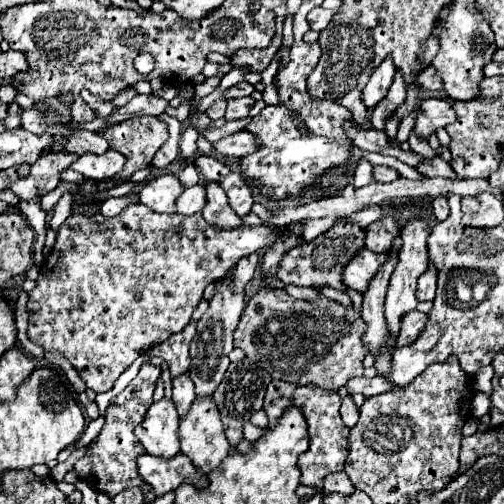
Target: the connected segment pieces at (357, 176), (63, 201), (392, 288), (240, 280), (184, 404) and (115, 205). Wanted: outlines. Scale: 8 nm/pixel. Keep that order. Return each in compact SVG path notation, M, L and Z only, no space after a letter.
M360 160L358 162L358 168L356 168L356 172L354 172L354 178L352 178L352 184L356 186L356 188L360 188L360 186L366 186L366 184L370 184L374 178L372 178L372 164L368 162L368 160Z
M64 192L62 198L58 200L58 204L54 206L54 212L52 212L52 218L50 218L50 228L52 230L58 230L60 224L70 216L70 206L72 206L72 194Z
M414 218L408 222L408 226L402 230L402 248L398 252L398 266L390 278L390 286L388 286L388 294L386 294L386 306L384 306L384 318L388 322L388 332L390 332L390 338L388 338L388 346L396 346L396 338L400 334L400 318L410 312L410 310L416 310L416 280L420 274L426 272L428 268L428 248L426 248L426 240L430 236L430 226L428 226L428 220L424 218Z
M250 254L248 258L240 258L240 262L234 266L234 284L232 284L232 290L244 290L244 286L254 276L258 264L260 264L260 254Z
M180 374L172 380L172 400L176 404L176 410L180 416L184 416L188 412L188 406L194 402L196 394L194 394L194 386L192 380L188 378L188 374Z
M128 194L128 196L122 196L122 198L110 198L110 200L106 200L106 202L102 204L100 214L104 214L106 218L116 216L122 208L126 208L126 206L128 206L128 204L132 204L132 202L138 202L136 194Z

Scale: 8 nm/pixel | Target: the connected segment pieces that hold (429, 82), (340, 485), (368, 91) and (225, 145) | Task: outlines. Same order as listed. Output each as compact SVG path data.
M428 66L426 70L422 70L422 72L418 74L418 80L416 80L416 84L420 84L424 90L432 90L432 92L436 92L436 90L442 90L443 87L442 80L440 80L440 76L436 74L434 66Z
M336 472L336 474L328 474L324 478L324 492L332 494L332 492L340 492L340 494L352 494L354 486L350 482L350 478L344 472Z
M386 58L376 70L374 74L370 76L368 84L364 86L362 90L362 102L368 110L372 110L386 94L388 94L388 88L394 80L394 64L392 64L392 58Z
M236 132L236 134L228 136L228 138L222 138L222 140L214 142L212 146L224 158L240 158L240 154L244 156L244 154L250 154L252 150L256 150L254 142L256 142L256 138L252 134Z

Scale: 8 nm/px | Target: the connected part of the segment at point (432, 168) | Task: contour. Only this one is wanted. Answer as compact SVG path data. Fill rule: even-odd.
M434 156L432 160L424 160L416 170L418 170L422 176L426 176L426 178L434 178L434 176L456 178L456 174L454 174L454 170L450 168L450 164L444 162L440 156Z

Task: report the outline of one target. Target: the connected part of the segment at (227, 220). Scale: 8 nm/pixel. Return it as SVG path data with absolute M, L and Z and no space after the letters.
M206 182L206 206L202 210L202 216L208 224L220 226L220 228L234 228L240 226L240 218L234 214L234 210L228 204L228 196L224 194L222 186L218 182Z

